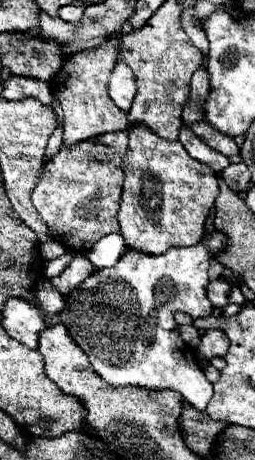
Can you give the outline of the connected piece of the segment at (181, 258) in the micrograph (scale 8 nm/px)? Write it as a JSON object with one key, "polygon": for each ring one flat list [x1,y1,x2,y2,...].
{"polygon":[[212,231,210,237,202,239,194,247,170,249,164,255,142,255,138,251,126,251,124,257,110,269,100,269,90,275,80,289,66,297,66,309,60,313,62,323,68,327,72,339,88,355,92,369,112,387,144,387,144,389,172,389,178,391,192,407,204,411,212,399,212,383,204,377,202,369,196,365,196,355,180,339,178,323,174,321,176,311,184,311,190,317,208,317,214,307,206,297,206,287,210,283,208,265,214,253,226,247,222,233]]}

